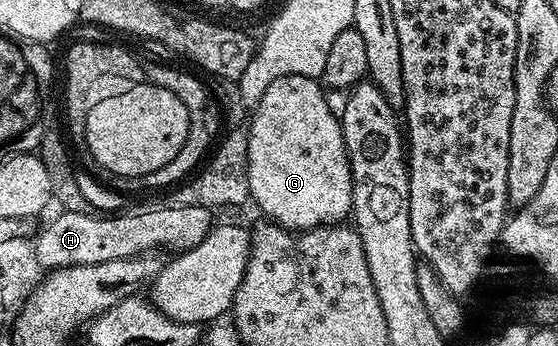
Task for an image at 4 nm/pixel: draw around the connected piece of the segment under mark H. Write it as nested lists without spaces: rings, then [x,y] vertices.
[[[159,204],[156,210],[140,214],[119,214],[116,218],[98,218],[98,213],[59,212],[59,215],[35,234],[33,247],[43,268],[56,270],[81,264],[101,264],[105,260],[132,258],[158,251],[158,246],[172,246],[172,251],[191,250],[210,232],[212,211],[200,206],[169,208]]]

